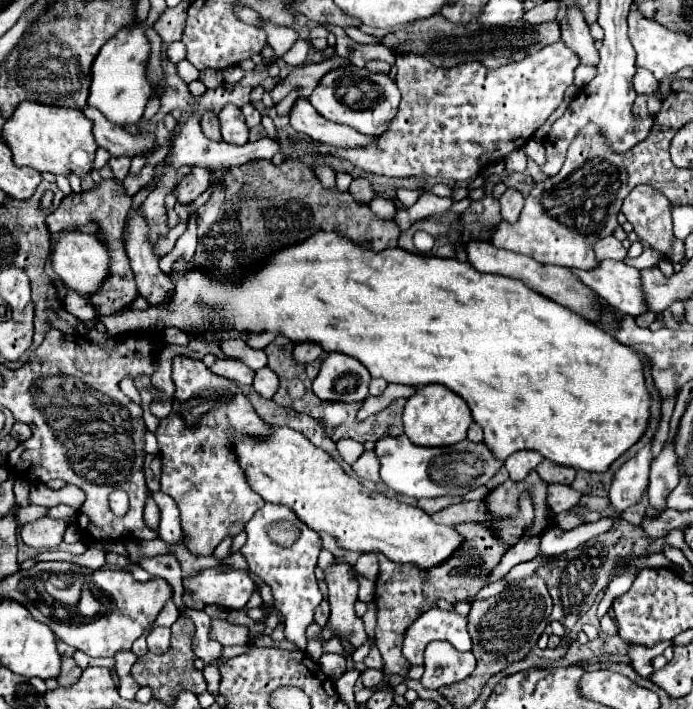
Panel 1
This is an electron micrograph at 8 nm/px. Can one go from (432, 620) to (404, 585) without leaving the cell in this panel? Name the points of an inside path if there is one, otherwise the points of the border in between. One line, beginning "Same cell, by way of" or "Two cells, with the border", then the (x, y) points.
Two cells, with the border (412, 666), (405, 659), (402, 652), (405, 633), (414, 623), (414, 620), (417, 620), (429, 609), (436, 606)

